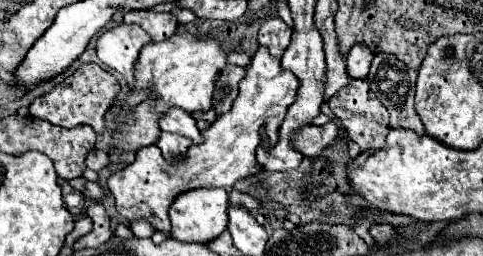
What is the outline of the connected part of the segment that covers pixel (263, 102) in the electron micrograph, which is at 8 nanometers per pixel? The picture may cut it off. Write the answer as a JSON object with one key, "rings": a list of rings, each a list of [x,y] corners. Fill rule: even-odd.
{"rings":[[[265,47],[257,49],[257,53],[251,57],[251,63],[245,71],[247,75],[241,81],[239,95],[233,101],[231,111],[227,111],[225,115],[219,115],[203,131],[205,143],[189,147],[189,155],[185,157],[185,161],[173,167],[165,163],[159,147],[151,145],[151,147],[139,149],[131,165],[127,165],[125,169],[109,177],[109,191],[115,197],[115,207],[121,215],[127,215],[125,217],[127,221],[145,219],[151,223],[155,231],[169,235],[171,223],[169,223],[167,211],[173,203],[173,197],[177,197],[181,191],[191,191],[201,187],[231,189],[237,181],[259,173],[261,165],[257,165],[255,151],[263,143],[261,129],[265,129],[269,143],[277,139],[285,111],[289,103],[293,103],[299,83],[293,73],[281,69],[281,61],[273,57]]]}

